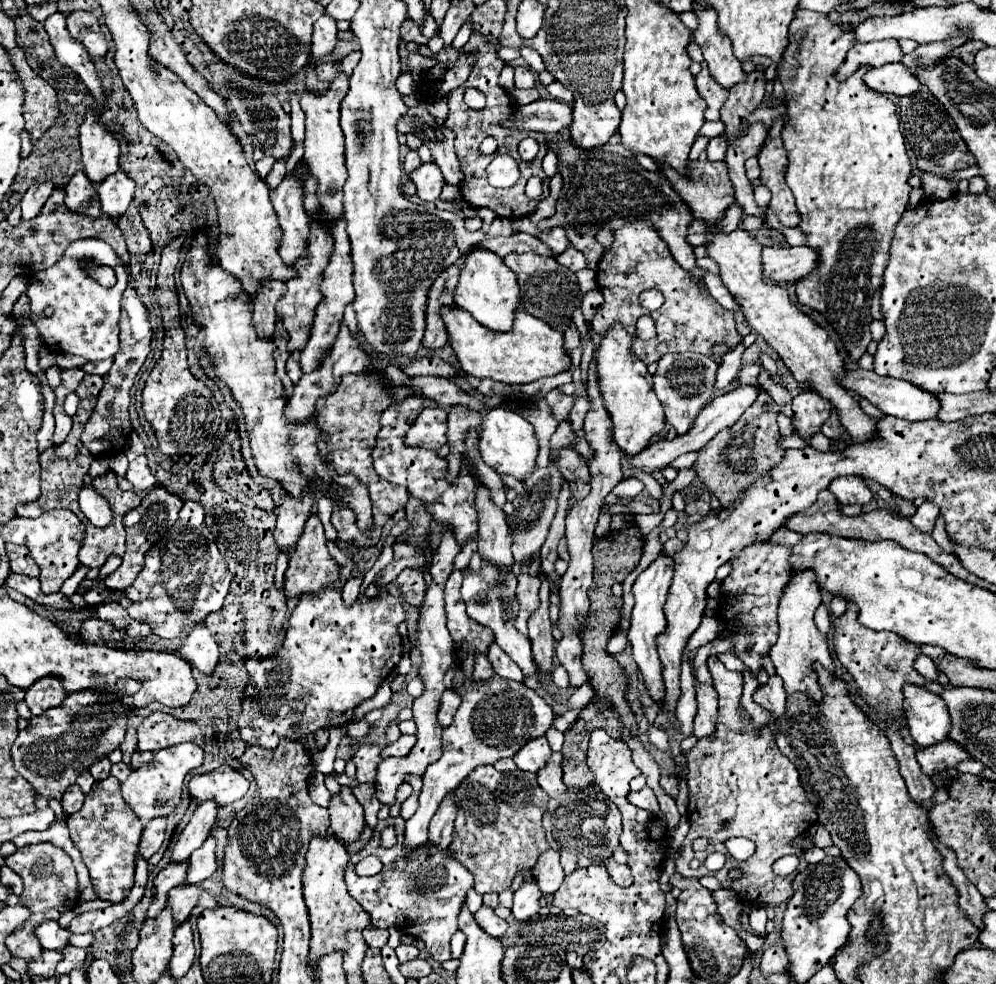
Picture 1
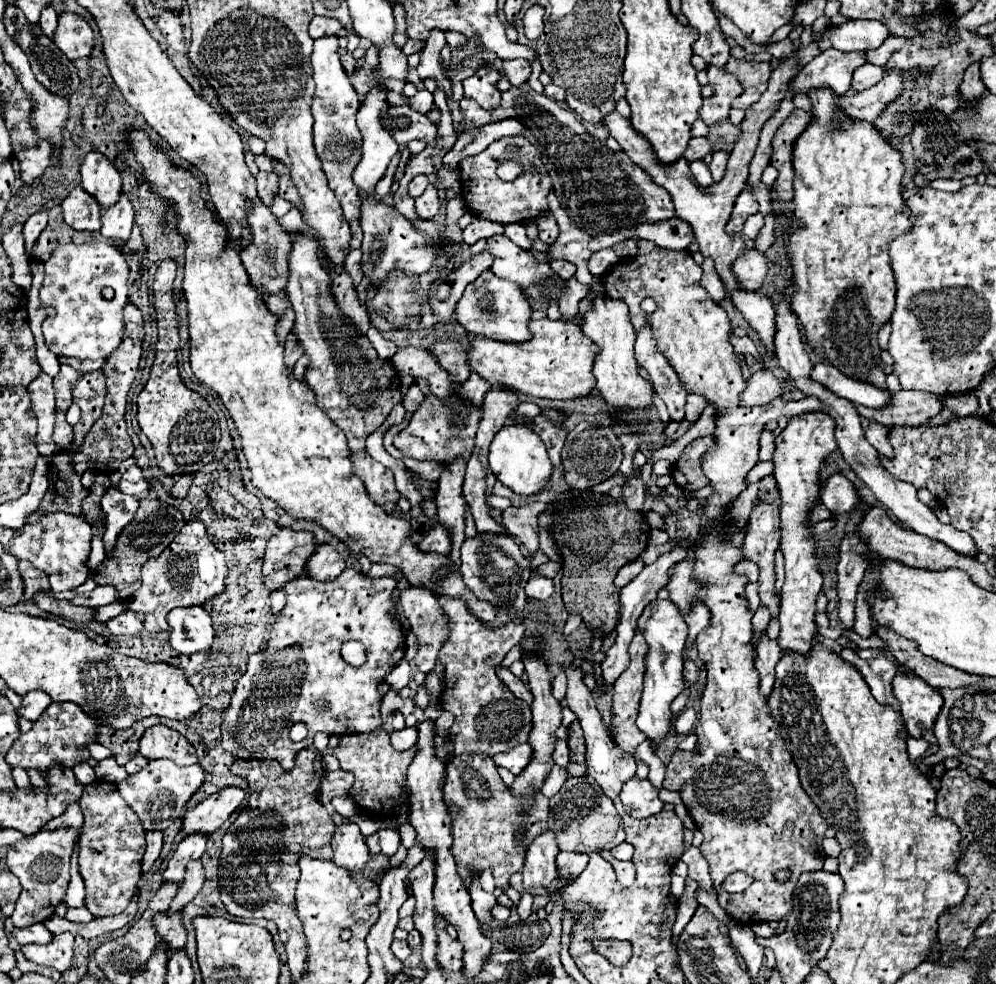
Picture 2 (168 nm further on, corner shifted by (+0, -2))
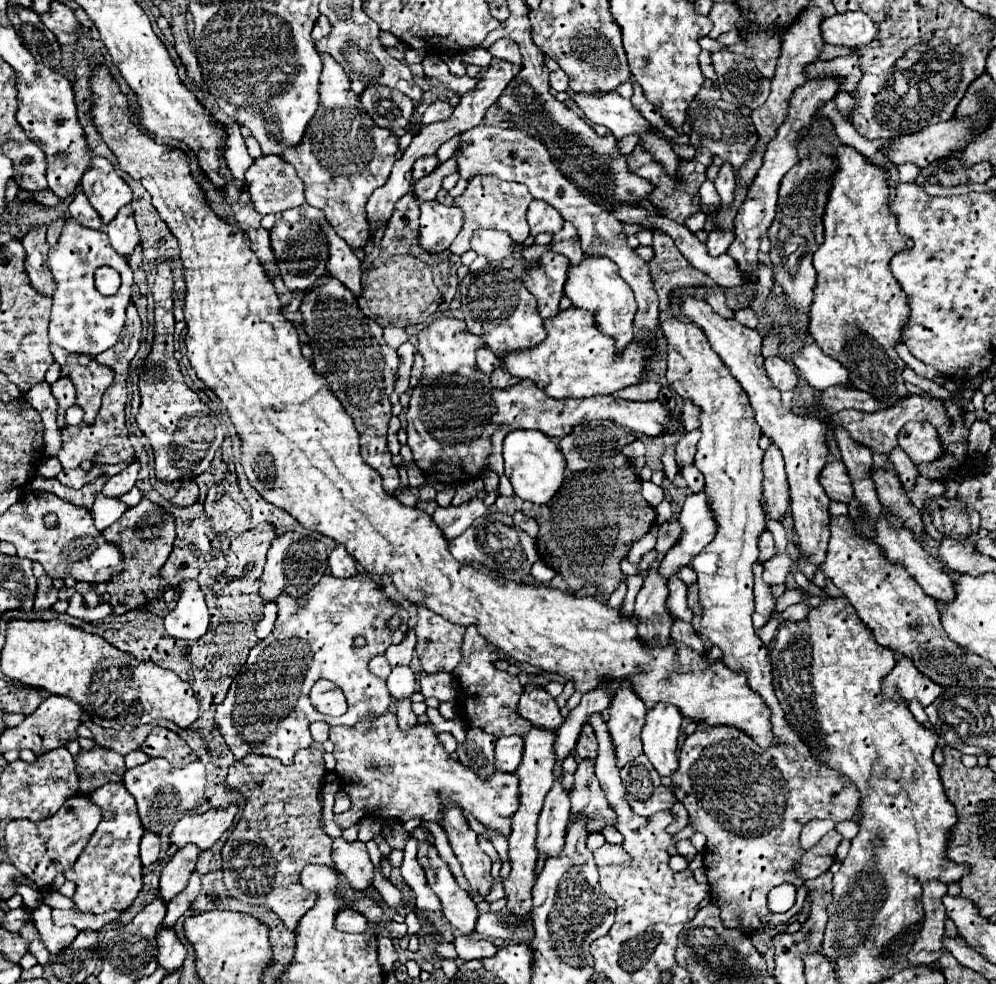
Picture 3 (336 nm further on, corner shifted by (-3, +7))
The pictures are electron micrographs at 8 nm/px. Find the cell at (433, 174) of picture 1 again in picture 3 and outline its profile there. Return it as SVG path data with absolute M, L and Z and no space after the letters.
M437 200L421 202L421 246L427 252L443 252L451 246L463 228L463 212L455 206L443 206Z

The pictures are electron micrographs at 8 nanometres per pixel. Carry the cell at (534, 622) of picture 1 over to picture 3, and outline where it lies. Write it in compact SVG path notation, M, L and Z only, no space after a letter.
M533 726L531 732L525 736L525 752L519 768L515 774L519 776L519 808L513 814L513 824L511 824L511 834L509 834L509 862L511 862L511 874L503 880L505 888L505 898L507 898L507 908L519 916L525 916L531 912L531 888L535 884L535 824L539 818L539 812L543 808L543 800L547 792L553 786L553 768L555 768L555 740L557 740L557 730L547 730L541 726Z

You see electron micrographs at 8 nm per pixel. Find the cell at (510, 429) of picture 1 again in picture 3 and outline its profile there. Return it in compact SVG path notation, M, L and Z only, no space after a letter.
M513 430L503 440L503 460L505 460L505 476L511 480L515 494L521 500L529 500L535 504L545 504L563 484L565 458L555 442L539 432L539 430Z

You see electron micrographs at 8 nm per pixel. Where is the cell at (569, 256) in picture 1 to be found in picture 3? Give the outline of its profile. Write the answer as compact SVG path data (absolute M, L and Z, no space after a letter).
M547 250L539 258L539 264L541 268L535 272L529 270L523 282L537 298L541 318L551 318L559 312L559 300L563 296L563 286L567 282L569 258L559 252Z

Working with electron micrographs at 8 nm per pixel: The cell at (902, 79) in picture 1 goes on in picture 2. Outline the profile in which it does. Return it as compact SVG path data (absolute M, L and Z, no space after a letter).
M860 65L856 71L854 71L854 77L852 77L852 89L854 91L864 91L872 85L876 85L882 77L886 75L886 71L882 67L876 67L876 65Z

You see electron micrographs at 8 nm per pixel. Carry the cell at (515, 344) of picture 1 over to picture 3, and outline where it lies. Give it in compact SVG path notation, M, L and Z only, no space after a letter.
M571 306L557 316L543 320L543 326L547 330L543 344L503 354L501 366L515 378L535 382L551 398L587 398L595 394L613 394L621 388L639 384L641 376L645 374L645 358L651 354L651 350L633 340L619 358L615 352L615 342L595 328L591 312Z

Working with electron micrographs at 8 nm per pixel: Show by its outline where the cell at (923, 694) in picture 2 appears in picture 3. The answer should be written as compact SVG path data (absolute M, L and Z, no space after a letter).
M907 658L897 660L891 674L883 679L882 688L888 697L898 694L903 702L911 704L913 700L919 700L921 706L929 706L943 692L939 684L927 680L927 676L923 676Z

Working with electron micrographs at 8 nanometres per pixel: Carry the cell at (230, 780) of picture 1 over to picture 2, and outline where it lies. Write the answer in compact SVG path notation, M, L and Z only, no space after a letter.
M228 787L216 795L210 795L206 801L190 809L182 819L182 833L192 835L212 835L222 827L222 823L242 805L244 791L238 787Z

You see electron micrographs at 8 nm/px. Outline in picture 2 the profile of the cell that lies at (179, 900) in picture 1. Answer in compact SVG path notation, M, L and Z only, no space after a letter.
M174 913L174 915L156 915L152 919L152 925L156 929L156 933L162 937L162 941L166 943L168 951L176 951L176 949L184 949L186 943L186 931L182 927L180 921L182 913Z

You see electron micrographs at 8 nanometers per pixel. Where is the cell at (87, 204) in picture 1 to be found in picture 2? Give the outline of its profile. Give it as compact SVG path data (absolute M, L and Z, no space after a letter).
M76 187L62 201L64 221L76 231L98 231L100 229L100 209L94 197L90 197L84 189Z

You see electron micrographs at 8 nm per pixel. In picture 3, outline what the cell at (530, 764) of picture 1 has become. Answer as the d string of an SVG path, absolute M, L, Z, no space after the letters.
M507 736L499 738L495 744L495 766L503 772L515 772L523 758L523 738Z

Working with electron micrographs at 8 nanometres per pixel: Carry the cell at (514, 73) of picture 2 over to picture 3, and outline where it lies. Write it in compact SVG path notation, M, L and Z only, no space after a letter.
M501 38L495 44L491 44L487 50L491 52L491 56L495 56L499 60L507 60L511 64L521 64L521 52L513 40Z

